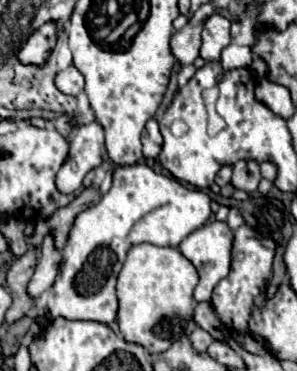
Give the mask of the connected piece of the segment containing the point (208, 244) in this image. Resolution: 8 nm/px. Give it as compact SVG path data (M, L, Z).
M208 222L204 226L200 226L196 232L192 232L190 236L186 236L180 242L180 252L196 266L198 274L200 274L200 282L194 290L194 300L196 302L204 302L210 300L214 286L228 276L230 272L230 264L232 264L232 246L234 246L234 232L228 228L226 222Z

